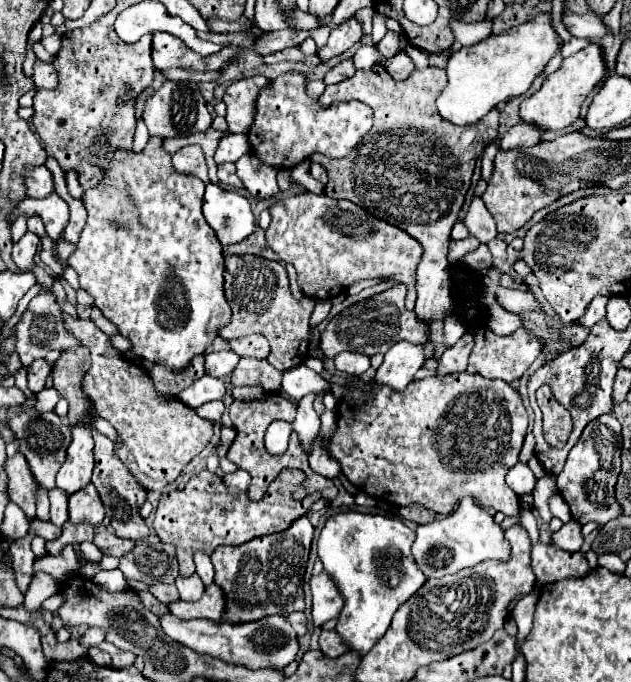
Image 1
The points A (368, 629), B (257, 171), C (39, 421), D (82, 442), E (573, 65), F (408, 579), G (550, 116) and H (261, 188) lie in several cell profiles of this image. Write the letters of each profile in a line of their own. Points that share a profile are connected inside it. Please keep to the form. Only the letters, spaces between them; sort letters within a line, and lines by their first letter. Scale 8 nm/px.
A F
B H
C
D
E G

